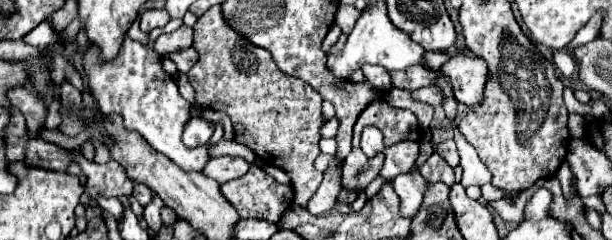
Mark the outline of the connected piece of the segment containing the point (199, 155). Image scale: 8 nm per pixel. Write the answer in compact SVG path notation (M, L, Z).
M171 19L166 26L152 30L150 46L142 46L140 42L134 42L126 36L118 62L110 62L110 66L98 66L98 62L94 62L94 54L90 54L90 50L86 48L84 68L88 74L88 86L92 88L92 94L104 114L122 114L126 128L140 132L154 150L166 154L170 160L174 160L174 164L184 166L186 170L202 172L202 166L206 166L208 162L208 148L222 140L222 124L216 122L216 132L210 144L202 148L184 146L181 137L187 123L189 102L180 95L174 78L168 72L164 72L164 68L160 66L160 56L152 50L152 42L160 34L164 31L174 31L181 25L182 19Z

